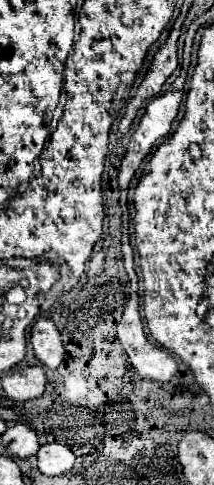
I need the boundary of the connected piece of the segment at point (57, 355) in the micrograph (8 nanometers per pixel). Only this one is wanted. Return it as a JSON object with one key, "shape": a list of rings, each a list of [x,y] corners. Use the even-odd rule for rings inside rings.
{"shape":[[[50,318],[36,320],[30,330],[30,342],[42,366],[54,370],[62,364],[66,350],[64,350],[64,344],[62,344],[62,338],[54,320]]]}

